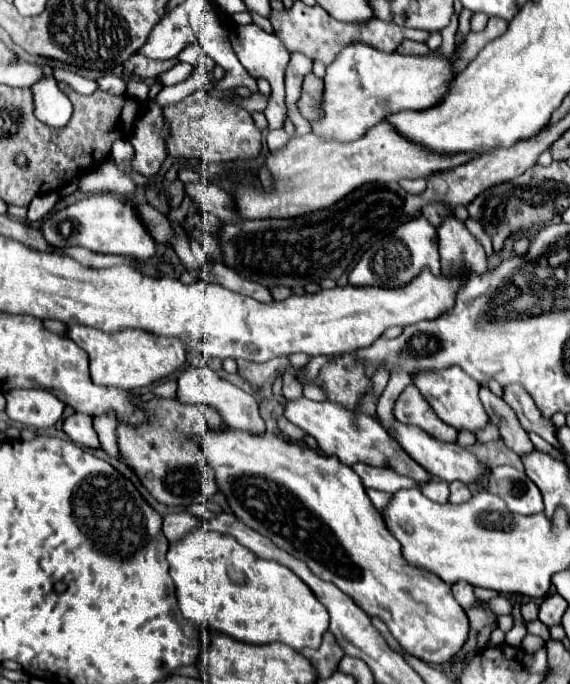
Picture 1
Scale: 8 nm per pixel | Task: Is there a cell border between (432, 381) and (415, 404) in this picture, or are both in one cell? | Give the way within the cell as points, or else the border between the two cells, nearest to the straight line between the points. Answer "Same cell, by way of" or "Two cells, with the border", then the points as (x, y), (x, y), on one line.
Two cells, with the border (412, 382), (419, 389), (421, 395), (429, 402), (433, 411), (445, 423), (451, 424), (451, 427), (459, 431)

